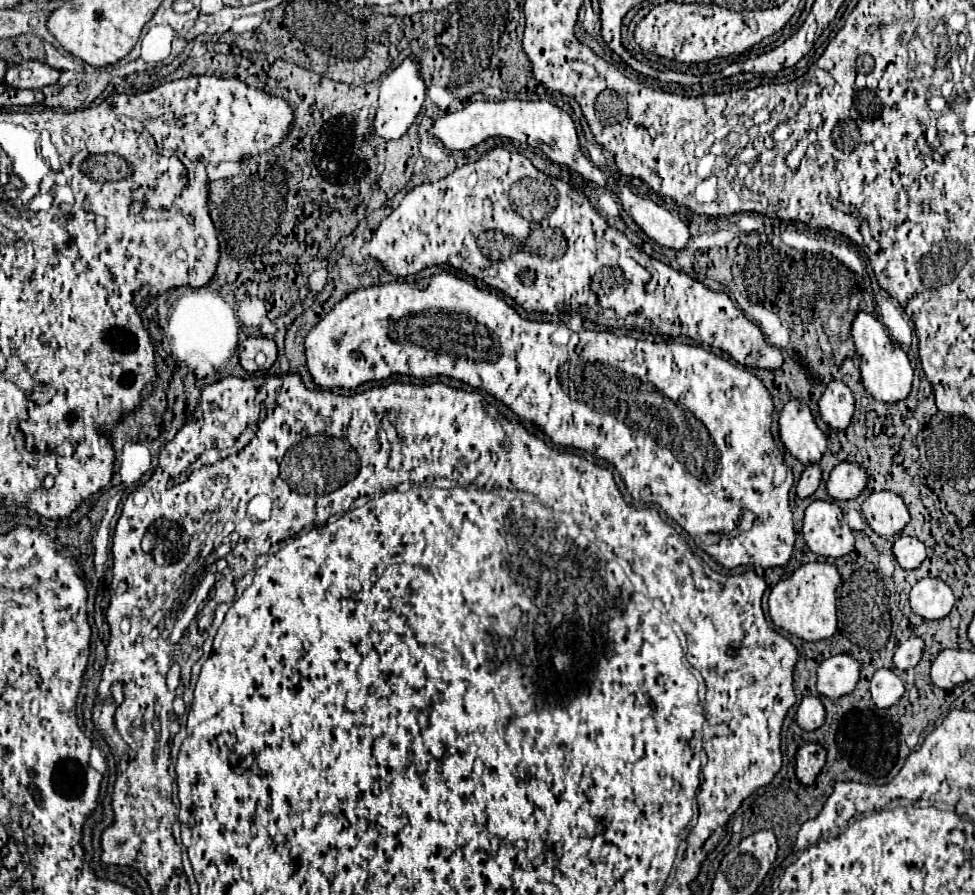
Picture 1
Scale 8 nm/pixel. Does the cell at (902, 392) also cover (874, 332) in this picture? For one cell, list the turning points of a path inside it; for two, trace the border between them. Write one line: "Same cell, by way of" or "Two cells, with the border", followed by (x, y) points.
Same cell, by way of (898, 383), (870, 343)

